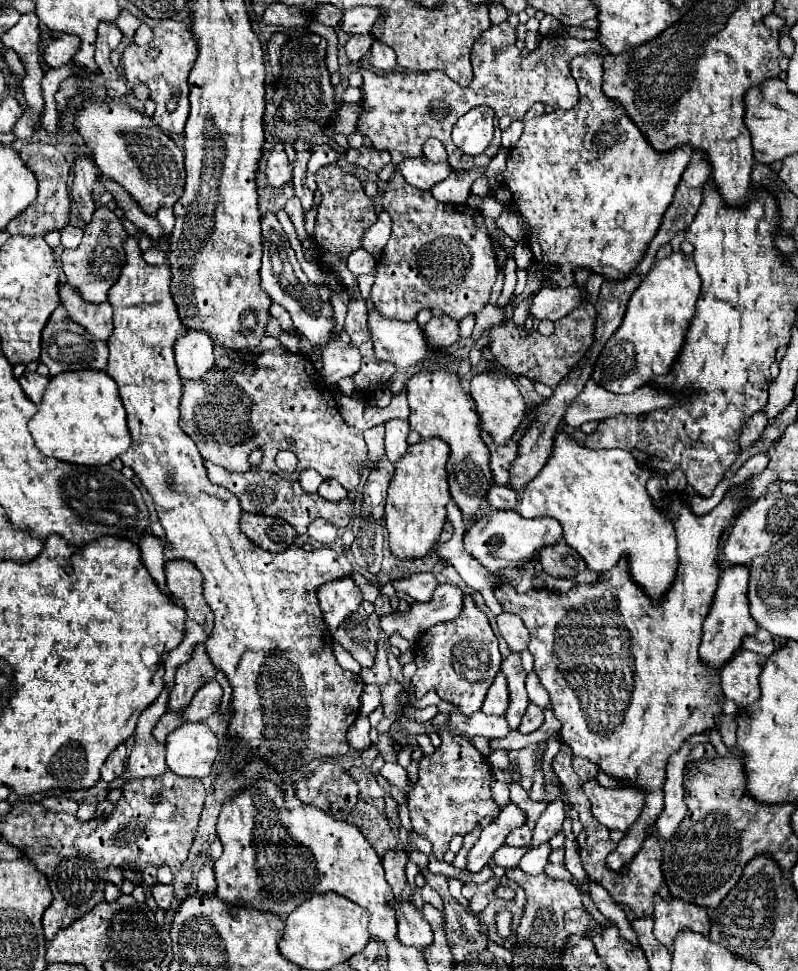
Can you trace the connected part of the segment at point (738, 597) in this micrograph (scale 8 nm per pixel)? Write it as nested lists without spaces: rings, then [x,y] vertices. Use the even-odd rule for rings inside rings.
[[[729,565],[723,569],[719,587],[713,599],[713,607],[703,623],[703,639],[699,647],[699,657],[707,667],[721,669],[739,649],[743,643],[743,637],[755,635],[757,623],[749,613],[749,601],[747,601],[747,583],[749,583],[749,569],[743,565]]]

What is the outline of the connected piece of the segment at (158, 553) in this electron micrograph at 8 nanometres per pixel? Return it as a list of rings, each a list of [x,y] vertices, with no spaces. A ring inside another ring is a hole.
[[[145,535],[145,537],[141,537],[139,549],[141,549],[141,561],[143,561],[145,569],[149,571],[149,575],[155,579],[157,587],[159,587],[169,599],[173,599],[171,593],[167,593],[167,585],[165,585],[163,543],[161,543],[157,537],[153,537],[153,535]]]

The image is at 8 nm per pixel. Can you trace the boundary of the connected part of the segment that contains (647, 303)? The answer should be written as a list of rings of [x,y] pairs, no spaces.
[[[675,251],[657,261],[631,295],[623,323],[601,351],[591,377],[611,393],[631,393],[639,385],[647,385],[655,375],[667,373],[683,347],[699,291],[701,279],[691,255]]]

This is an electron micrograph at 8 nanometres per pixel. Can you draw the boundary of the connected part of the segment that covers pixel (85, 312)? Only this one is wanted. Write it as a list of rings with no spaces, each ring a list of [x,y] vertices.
[[[69,283],[59,287],[59,295],[71,321],[79,323],[97,339],[103,339],[103,341],[109,339],[113,331],[113,321],[111,321],[113,309],[109,303],[101,303],[101,305],[87,303],[79,297],[79,293]]]

